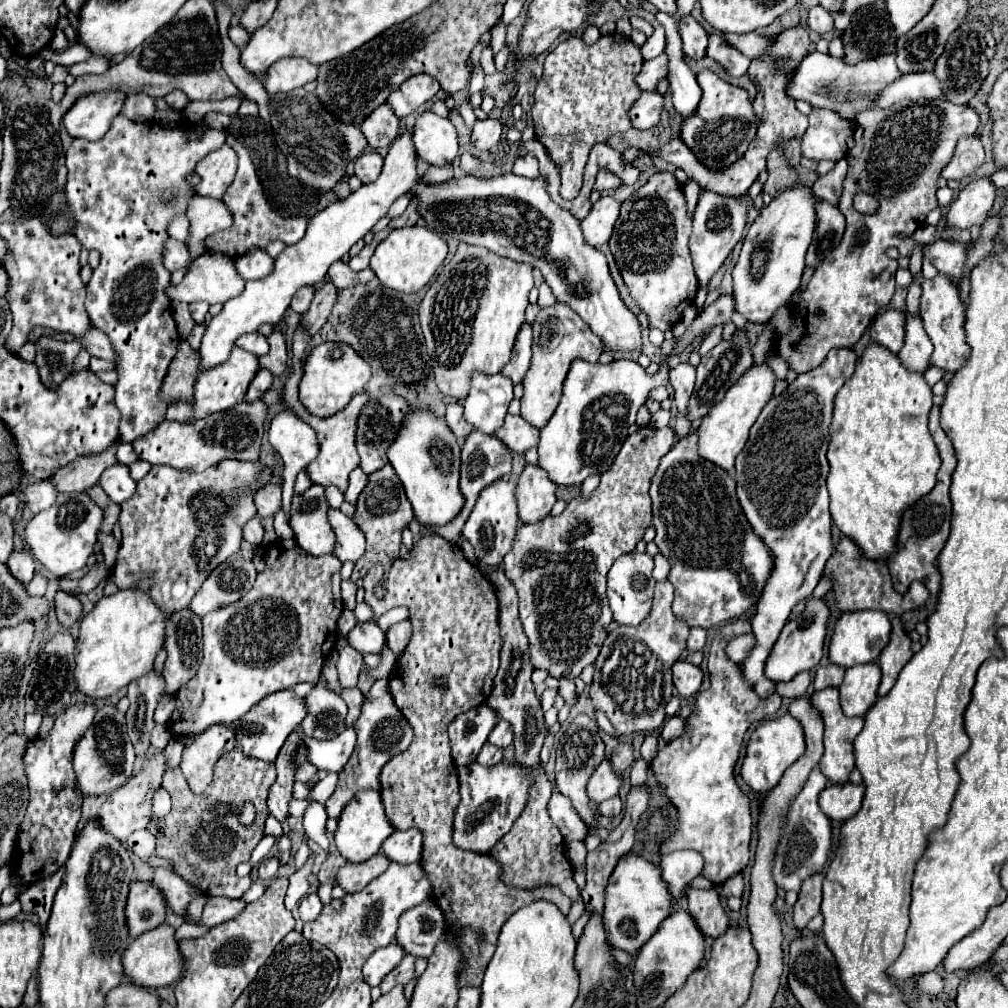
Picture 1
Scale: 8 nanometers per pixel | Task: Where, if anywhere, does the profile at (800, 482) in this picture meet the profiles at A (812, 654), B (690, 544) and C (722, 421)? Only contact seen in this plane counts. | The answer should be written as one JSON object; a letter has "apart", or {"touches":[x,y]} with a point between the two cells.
{"A":{"touches":[769,653]},"B":{"touches":[756,535]},"C":{"touches":[748,434]}}

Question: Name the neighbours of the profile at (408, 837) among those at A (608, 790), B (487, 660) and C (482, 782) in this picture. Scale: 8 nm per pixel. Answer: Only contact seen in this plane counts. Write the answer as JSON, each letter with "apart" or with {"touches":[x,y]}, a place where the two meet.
{"A":"apart","B":{"touches":[421,838]},"C":"apart"}

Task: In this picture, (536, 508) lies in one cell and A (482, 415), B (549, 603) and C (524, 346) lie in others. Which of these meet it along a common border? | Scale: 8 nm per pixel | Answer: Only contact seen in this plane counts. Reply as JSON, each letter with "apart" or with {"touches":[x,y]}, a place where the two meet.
{"A":"apart","B":{"touches":[534,522]},"C":"apart"}

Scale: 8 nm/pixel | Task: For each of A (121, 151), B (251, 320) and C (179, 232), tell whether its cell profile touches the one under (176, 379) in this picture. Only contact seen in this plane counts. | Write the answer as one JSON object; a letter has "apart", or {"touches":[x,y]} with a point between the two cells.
{"A":{"touches":[166,374]},"B":{"touches":[198,360]},"C":"apart"}

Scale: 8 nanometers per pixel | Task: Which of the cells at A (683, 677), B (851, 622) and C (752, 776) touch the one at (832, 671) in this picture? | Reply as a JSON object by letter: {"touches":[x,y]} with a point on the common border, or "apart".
{"A":"apart","B":{"touches":[837,664]},"C":"apart"}

